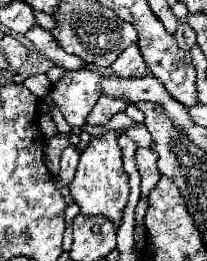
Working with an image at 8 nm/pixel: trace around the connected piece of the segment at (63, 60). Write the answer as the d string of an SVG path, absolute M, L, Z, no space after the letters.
M36 26L36 28L30 28L24 36L34 44L36 50L40 50L42 56L50 58L56 66L60 66L64 70L84 70L84 68L88 68L88 64L84 60L80 60L78 56L64 52L60 48L60 44L56 42L56 38L48 30Z

